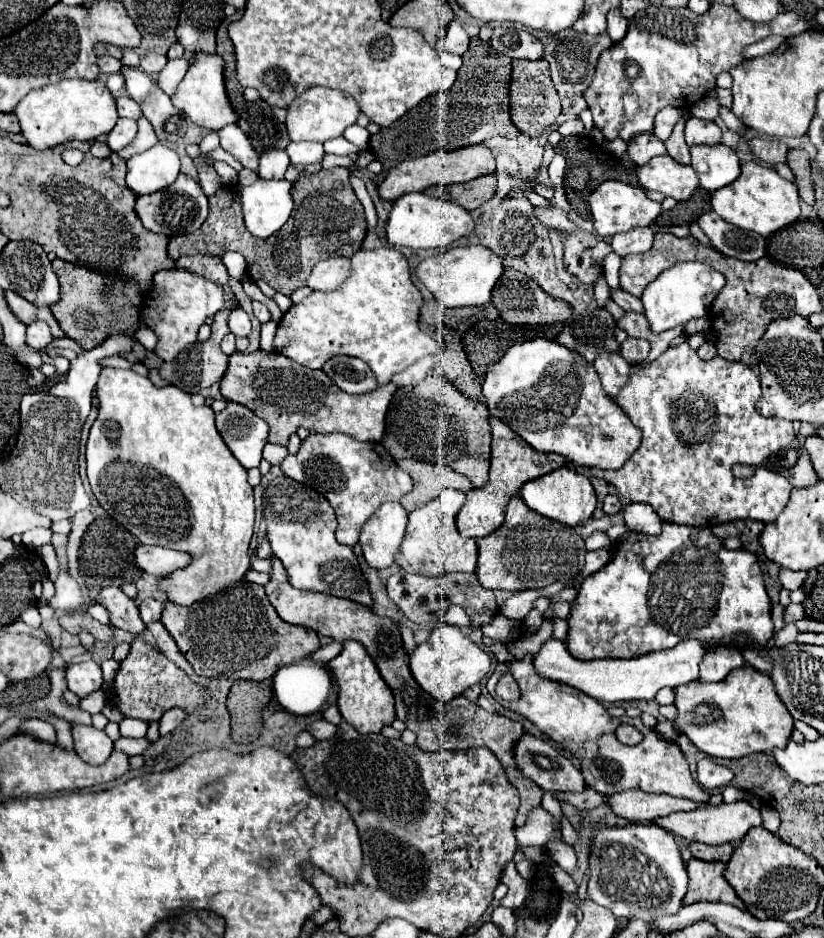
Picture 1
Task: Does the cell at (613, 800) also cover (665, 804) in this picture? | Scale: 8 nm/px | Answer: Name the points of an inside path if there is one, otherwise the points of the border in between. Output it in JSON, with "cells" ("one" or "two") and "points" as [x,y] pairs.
{"cells":"one","points":[[636,797]]}

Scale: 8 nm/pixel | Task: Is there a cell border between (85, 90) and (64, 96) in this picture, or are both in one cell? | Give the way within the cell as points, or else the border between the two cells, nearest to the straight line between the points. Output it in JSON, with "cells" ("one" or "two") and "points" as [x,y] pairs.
{"cells":"one","points":[[74,93]]}

